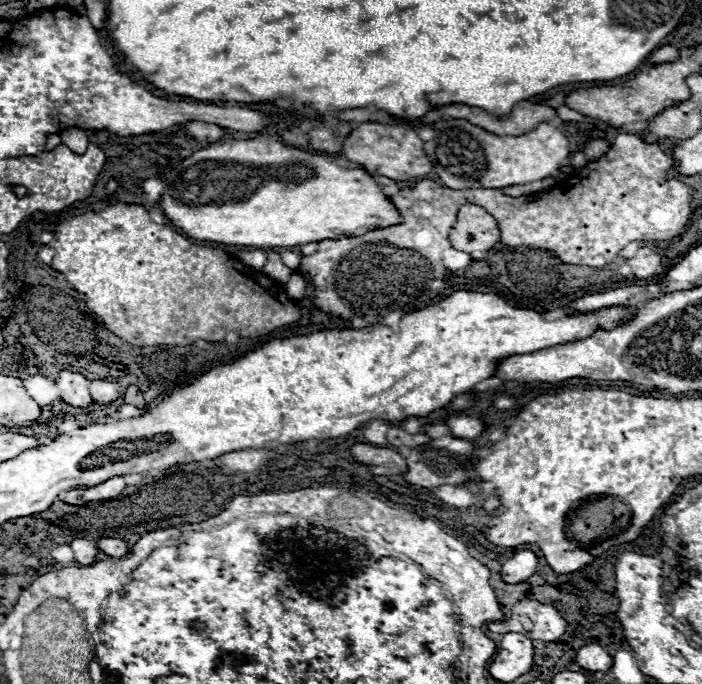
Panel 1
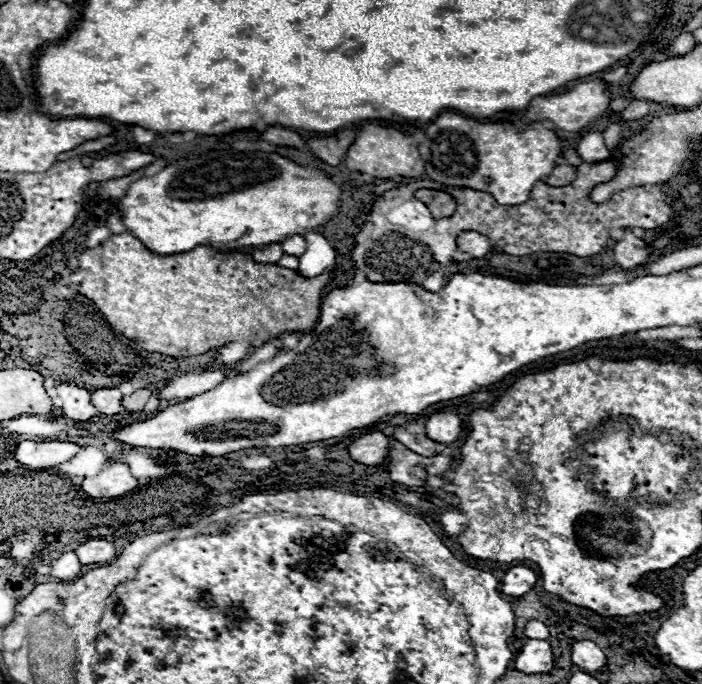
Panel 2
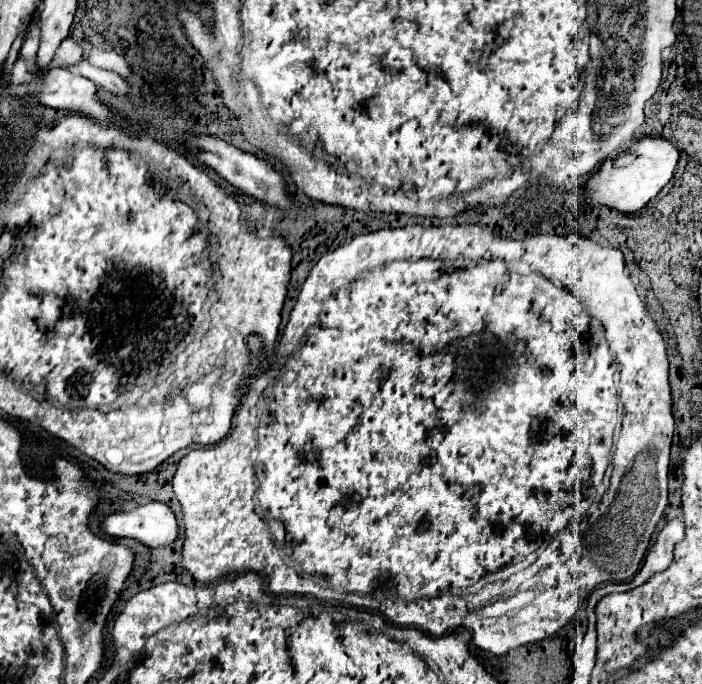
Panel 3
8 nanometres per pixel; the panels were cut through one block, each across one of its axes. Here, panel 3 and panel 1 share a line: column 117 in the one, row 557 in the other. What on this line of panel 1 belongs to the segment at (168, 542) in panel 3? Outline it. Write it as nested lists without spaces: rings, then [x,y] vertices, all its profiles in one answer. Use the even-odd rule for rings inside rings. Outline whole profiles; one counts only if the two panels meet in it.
[[[522,550],[522,552],[514,554],[502,566],[500,578],[502,578],[502,582],[508,582],[508,584],[520,584],[520,582],[526,582],[526,578],[530,578],[536,572],[536,566],[538,566],[536,554],[530,550]]]

